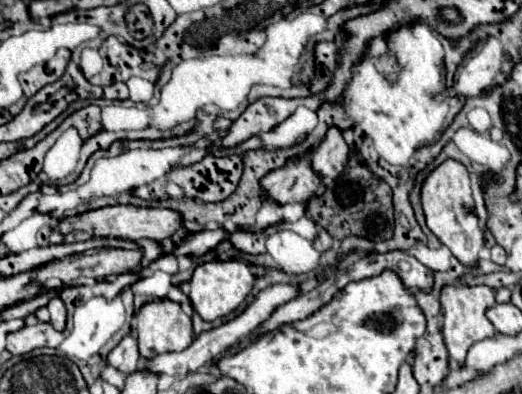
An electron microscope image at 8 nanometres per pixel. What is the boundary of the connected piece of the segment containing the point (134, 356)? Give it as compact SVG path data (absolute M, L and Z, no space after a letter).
M126 335L108 355L108 365L116 367L122 373L132 373L138 369L138 361L140 361L140 353L136 347L136 337L134 335Z

